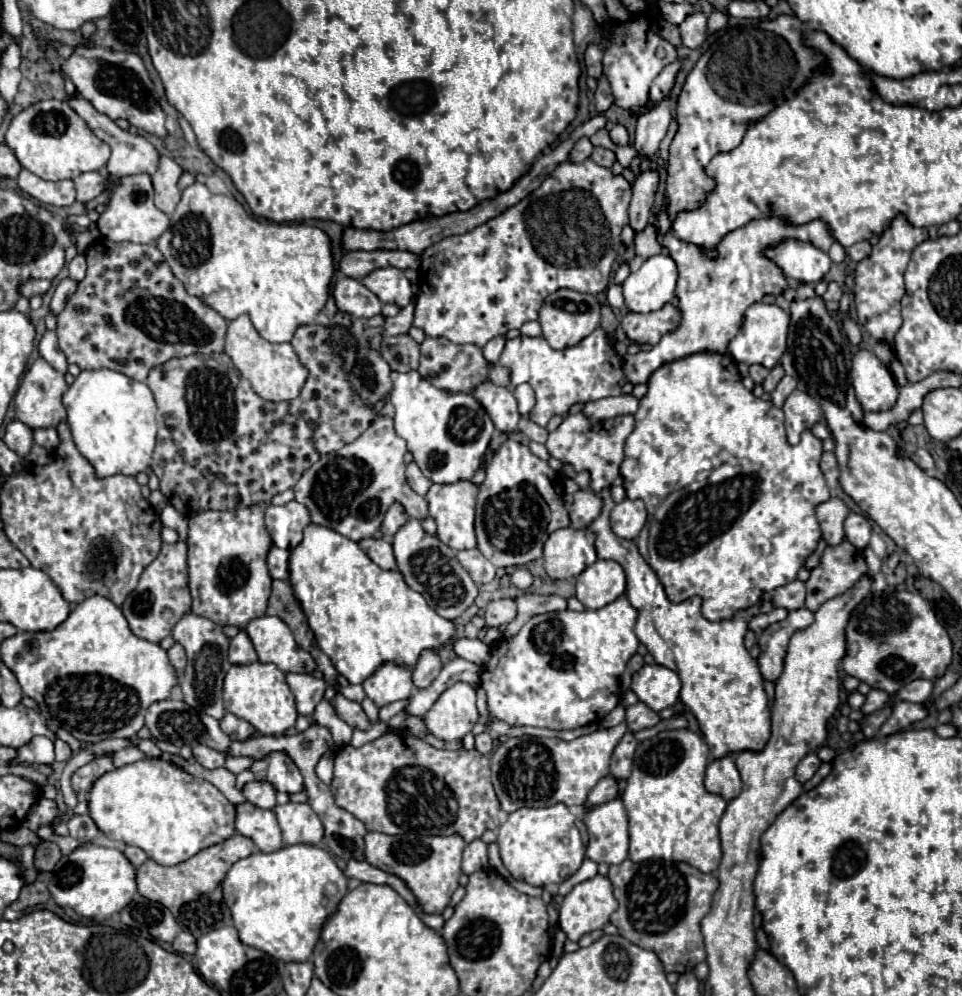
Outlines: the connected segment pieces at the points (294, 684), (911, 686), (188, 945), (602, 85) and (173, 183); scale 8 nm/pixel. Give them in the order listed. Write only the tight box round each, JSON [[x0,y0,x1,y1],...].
[[287,674,327,718],[899,680,933,704],[173,932,195,954],[595,76,613,112],[151,156,183,214]]

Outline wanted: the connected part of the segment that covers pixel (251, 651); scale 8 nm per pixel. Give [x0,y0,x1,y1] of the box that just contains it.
[229,630,257,664]

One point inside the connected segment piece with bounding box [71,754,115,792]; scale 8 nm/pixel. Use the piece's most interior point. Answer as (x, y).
(82, 780)

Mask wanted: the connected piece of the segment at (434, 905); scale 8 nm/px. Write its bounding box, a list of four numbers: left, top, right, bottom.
[365,832,465,914]

